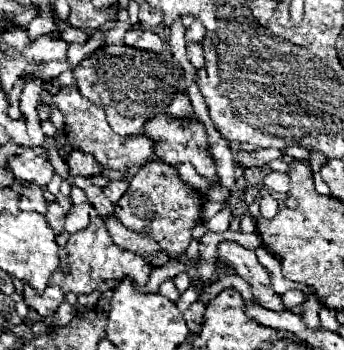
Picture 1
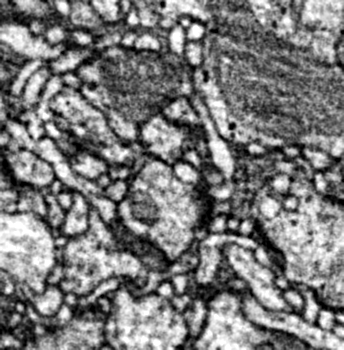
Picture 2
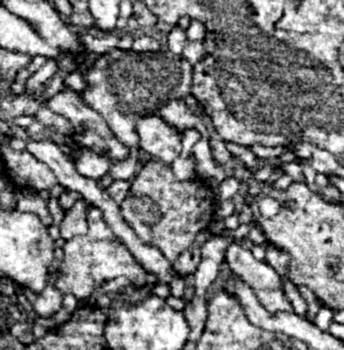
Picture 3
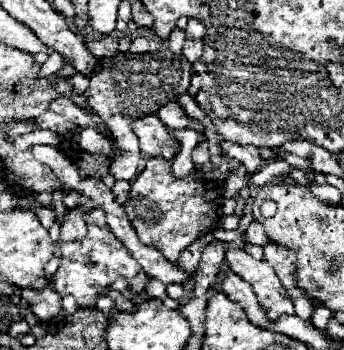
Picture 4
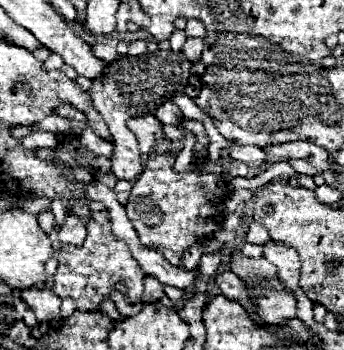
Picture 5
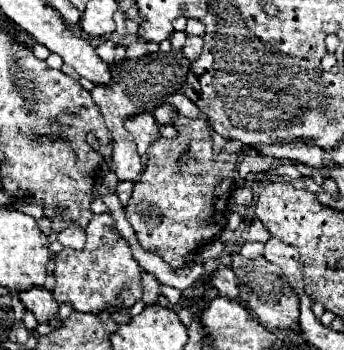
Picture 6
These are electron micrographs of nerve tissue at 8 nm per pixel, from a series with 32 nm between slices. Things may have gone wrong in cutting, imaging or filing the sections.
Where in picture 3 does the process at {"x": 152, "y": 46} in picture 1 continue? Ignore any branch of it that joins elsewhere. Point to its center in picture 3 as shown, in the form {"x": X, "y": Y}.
{"x": 141, "y": 44}

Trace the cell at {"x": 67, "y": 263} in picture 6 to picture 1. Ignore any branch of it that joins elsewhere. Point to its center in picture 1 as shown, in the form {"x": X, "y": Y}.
{"x": 93, "y": 258}

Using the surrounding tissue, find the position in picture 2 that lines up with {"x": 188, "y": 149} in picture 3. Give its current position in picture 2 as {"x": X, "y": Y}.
{"x": 188, "y": 149}

